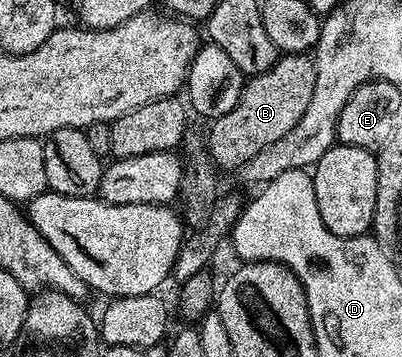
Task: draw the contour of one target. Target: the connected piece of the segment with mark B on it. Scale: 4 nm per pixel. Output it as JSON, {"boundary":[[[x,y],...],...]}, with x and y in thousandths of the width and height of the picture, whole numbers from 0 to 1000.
{"boundary":[[[721,148],[699,157],[662,199],[619,213],[595,289],[562,322],[525,342],[527,375],[517,384],[515,426],[550,476],[595,476],[642,423],[701,389],[761,322],[771,266],[781,266],[784,168],[764,148]]]}

